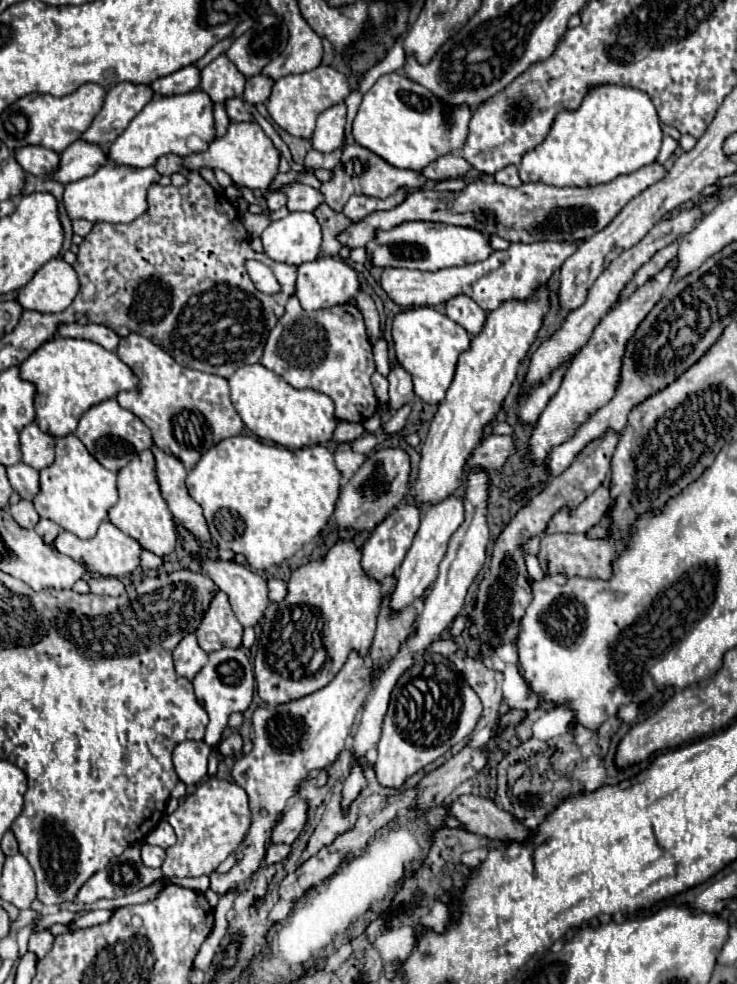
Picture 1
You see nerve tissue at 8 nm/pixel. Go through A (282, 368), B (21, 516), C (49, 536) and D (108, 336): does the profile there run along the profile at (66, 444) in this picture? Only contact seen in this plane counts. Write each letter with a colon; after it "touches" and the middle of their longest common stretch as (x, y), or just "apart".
A: apart
B: touches (35, 509)
C: touches (52, 520)
D: apart

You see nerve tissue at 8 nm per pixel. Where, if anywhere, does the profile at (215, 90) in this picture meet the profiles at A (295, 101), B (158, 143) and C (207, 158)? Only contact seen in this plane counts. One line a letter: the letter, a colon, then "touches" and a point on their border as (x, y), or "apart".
A: apart
B: touches (207, 94)
C: apart

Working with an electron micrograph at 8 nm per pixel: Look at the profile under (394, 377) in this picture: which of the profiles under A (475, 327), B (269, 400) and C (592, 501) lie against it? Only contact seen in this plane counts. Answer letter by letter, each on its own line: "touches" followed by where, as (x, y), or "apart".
A: apart
B: apart
C: apart

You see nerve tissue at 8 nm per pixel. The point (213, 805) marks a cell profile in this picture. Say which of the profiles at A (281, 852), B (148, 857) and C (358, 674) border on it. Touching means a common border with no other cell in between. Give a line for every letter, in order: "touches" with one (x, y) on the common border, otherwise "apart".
A: apart
B: touches (164, 859)
C: touches (249, 807)

